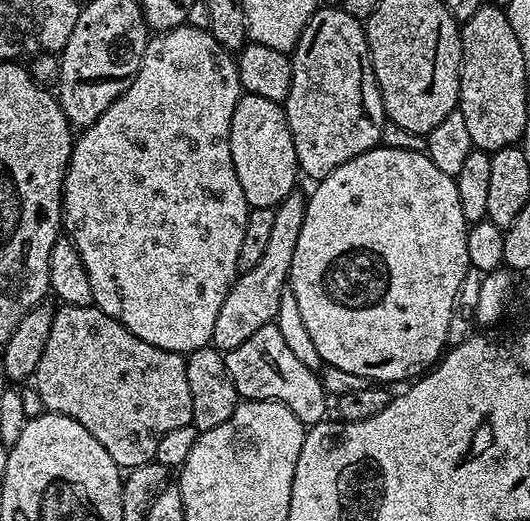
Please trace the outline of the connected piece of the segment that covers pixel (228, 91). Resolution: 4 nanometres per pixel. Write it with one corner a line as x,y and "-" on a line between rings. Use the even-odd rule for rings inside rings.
188,24
176,26
173,30
154,33
146,41
143,60
133,83
113,101
111,108
107,108
103,116
99,116
99,120
95,120
95,124
84,127
73,143
63,191
64,233
79,248
79,256
83,260
83,268
87,268
91,284
93,305
107,312
107,316
119,320
119,324
123,324
127,332
139,336
139,340
155,348
188,356
193,350
210,345
219,308
223,308
223,300
227,300
227,292
237,279
239,248
243,244
243,231
247,229
247,216
251,209
248,200
243,196
243,184
239,184
239,176
235,176
229,143
231,116
235,116
237,101
242,93
237,63
231,57
230,51
222,48
208,30
200,30

